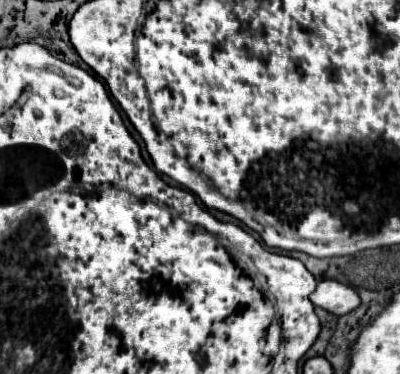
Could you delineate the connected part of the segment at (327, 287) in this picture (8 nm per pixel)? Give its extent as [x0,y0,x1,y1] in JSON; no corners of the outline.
[310,279,360,315]

